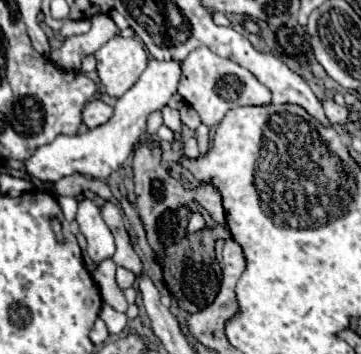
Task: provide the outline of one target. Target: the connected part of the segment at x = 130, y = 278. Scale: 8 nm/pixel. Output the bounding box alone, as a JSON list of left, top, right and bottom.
[117,268,135,288]

